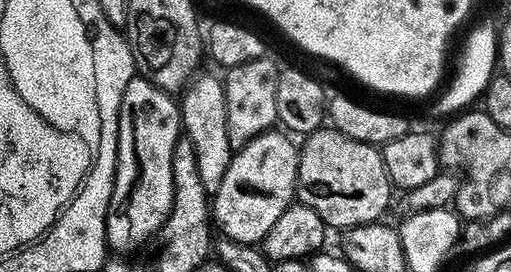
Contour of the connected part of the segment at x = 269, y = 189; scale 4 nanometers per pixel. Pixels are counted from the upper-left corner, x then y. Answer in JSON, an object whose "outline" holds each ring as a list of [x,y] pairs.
{"outline":[[[269,131],[249,141],[243,149],[233,156],[230,171],[226,171],[226,179],[222,179],[222,187],[214,195],[214,221],[225,238],[239,244],[259,246],[266,235],[270,235],[270,227],[282,219],[282,215],[297,200],[296,179],[300,166],[300,149],[287,132]]]}

